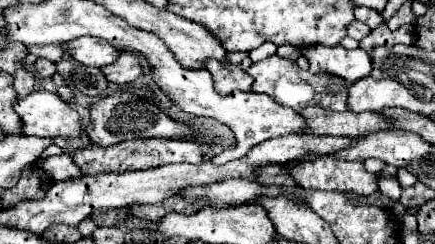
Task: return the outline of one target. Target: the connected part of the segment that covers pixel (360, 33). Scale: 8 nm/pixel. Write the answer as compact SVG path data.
M353 22L353 24L349 24L349 28L347 28L347 34L349 34L351 38L355 38L355 40L363 40L369 32L371 32L371 30L369 30L365 24L361 24L361 22Z

